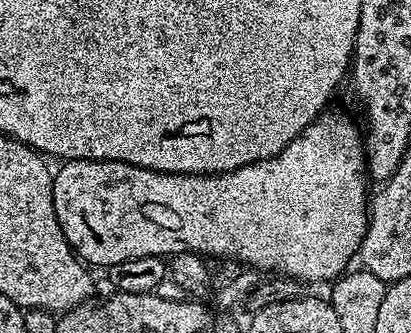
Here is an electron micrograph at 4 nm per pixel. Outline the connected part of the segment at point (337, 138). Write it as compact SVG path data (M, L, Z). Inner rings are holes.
M332 110L322 112L303 130L303 134L296 136L279 154L230 172L219 172L207 176L188 176L174 172L156 172L150 168L140 168L118 160L66 160L60 167L61 169L56 169L53 178L53 201L55 202L55 214L59 218L59 226L78 257L86 265L98 264L101 270L108 270L111 266L115 266L119 262L127 262L131 258L143 258L144 256L168 258L176 252L195 252L205 258L230 256L233 260L242 260L245 263L242 265L248 266L250 269L262 270L261 268L266 268L269 272L282 272L285 276L294 276L297 280L310 280L313 284L319 283L320 280L333 282L350 267L349 259L352 256L354 259L360 253L361 243L365 237L365 228L369 225L367 196L365 200L367 157L363 132L358 121L356 124L351 117L344 116L341 112L332 112Z

